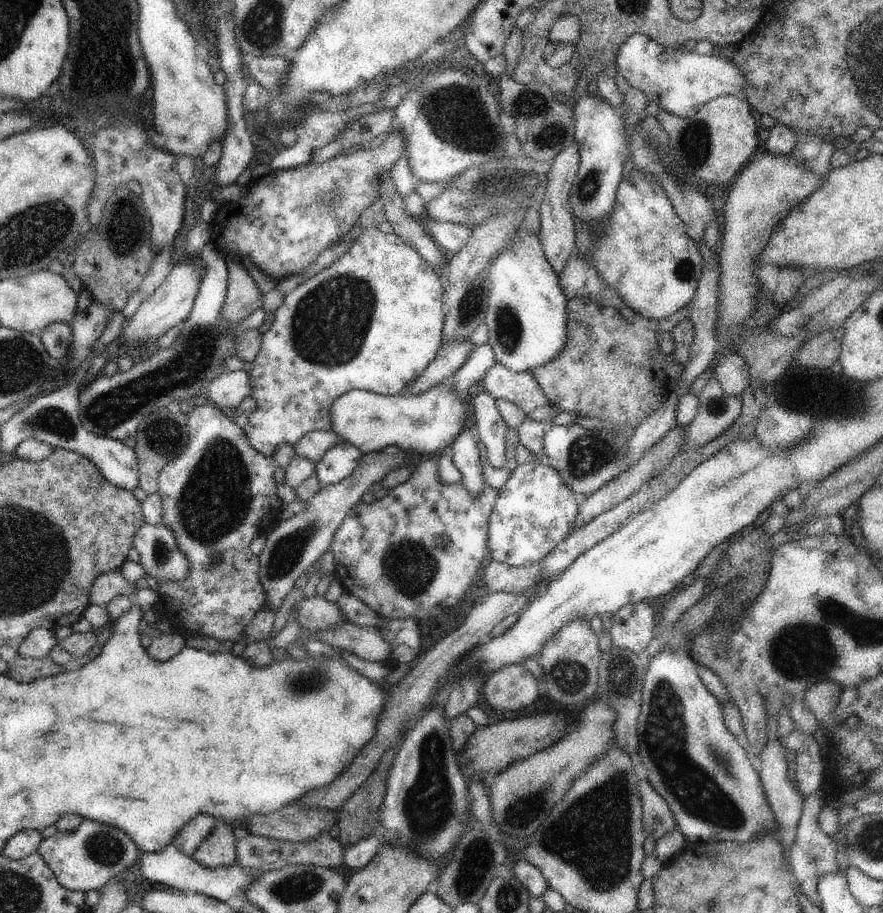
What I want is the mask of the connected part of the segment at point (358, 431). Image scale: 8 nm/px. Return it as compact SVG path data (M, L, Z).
M443 382L425 393L403 397L402 395L379 395L372 391L354 389L339 396L331 404L330 431L337 434L344 441L355 446L362 454L379 453L388 447L400 447L401 451L412 452L416 458L423 458L436 454L436 450L450 445L451 442L471 423L470 399L461 399L453 388L444 386Z

